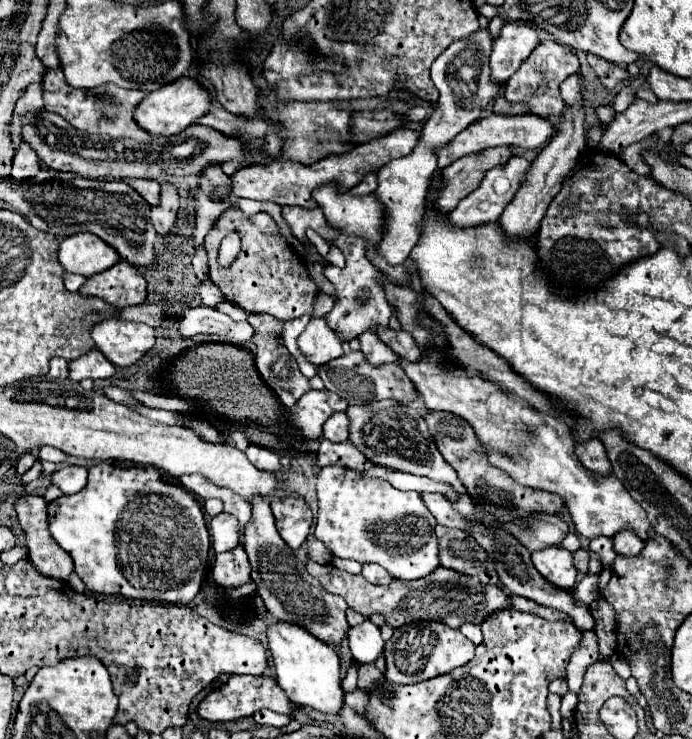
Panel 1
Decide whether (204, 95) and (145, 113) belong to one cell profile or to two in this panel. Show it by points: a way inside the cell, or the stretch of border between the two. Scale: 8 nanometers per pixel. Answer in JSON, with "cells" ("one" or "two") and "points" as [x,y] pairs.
{"cells":"one","points":[[162,107]]}

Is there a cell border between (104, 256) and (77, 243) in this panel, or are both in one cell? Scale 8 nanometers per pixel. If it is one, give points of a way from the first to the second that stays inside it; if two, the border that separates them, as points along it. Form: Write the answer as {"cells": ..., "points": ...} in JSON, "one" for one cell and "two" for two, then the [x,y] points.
{"cells":"one","points":[[90,252]]}

